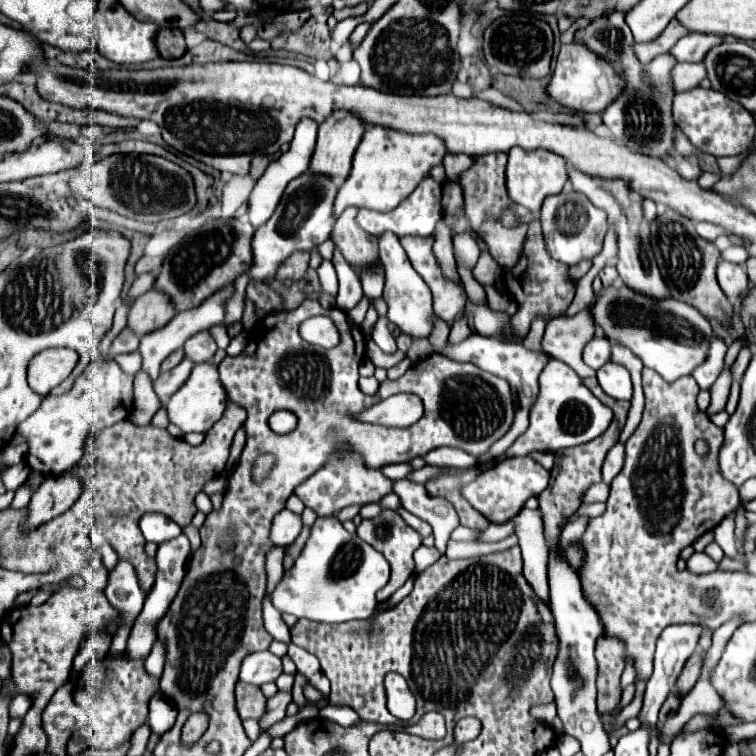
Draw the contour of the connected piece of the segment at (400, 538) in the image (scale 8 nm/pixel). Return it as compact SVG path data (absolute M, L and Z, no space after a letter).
M383 509L383 513L379 517L375 517L375 519L363 519L361 525L357 527L357 535L363 541L367 541L371 547L381 551L385 555L385 559L389 561L389 565L391 565L391 579L389 579L387 587L377 593L377 601L379 603L387 601L409 579L409 575L411 575L413 567L415 567L413 553L421 545L421 535L415 529L411 529L395 511L389 511L389 509Z

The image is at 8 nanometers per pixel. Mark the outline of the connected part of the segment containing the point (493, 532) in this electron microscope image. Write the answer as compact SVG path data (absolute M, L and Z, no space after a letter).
M508 521L505 525L489 525L489 529L485 531L485 535L480 537L480 542L496 542L515 533L515 525L513 521Z

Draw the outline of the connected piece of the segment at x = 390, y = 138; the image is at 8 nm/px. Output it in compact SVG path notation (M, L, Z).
M383 127L367 129L353 155L351 175L337 191L333 217L337 219L347 207L373 211L395 209L417 187L417 183L429 175L429 169L443 161L445 153L445 145L441 139L435 139L435 135L401 135L399 131L385 131Z

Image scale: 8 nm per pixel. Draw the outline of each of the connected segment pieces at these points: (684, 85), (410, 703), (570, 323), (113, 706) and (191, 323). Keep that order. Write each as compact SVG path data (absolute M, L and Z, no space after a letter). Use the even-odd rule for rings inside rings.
M683 63L683 65L675 65L673 69L673 83L677 91L693 89L703 77L705 77L703 63Z
M389 673L385 677L385 693L387 693L387 709L401 721L409 721L417 711L415 695L411 693L407 681L397 675Z
M581 311L573 319L555 317L549 321L545 335L541 339L541 351L567 363L581 379L595 377L595 371L581 361L583 347L593 339L595 327L589 319L589 311Z
M123 657L109 659L91 665L87 663L83 671L85 686L81 691L73 691L73 699L89 711L89 721L83 729L75 731L67 743L69 755L79 755L85 749L115 749L121 745L137 727L147 721L147 703L151 695L159 689L157 681L145 673L143 661L127 661Z
M231 285L225 287L225 289L221 289L221 291L217 291L217 295L209 297L201 307L195 307L193 311L183 311L181 315L175 315L175 317L171 319L171 323L165 325L163 329L153 331L151 335L141 337L141 357L143 357L141 371L145 371L145 373L151 377L151 381L155 381L155 379L159 377L159 367L161 367L163 359L169 357L175 349L183 347L183 343L185 343L191 335L195 335L195 333L201 331L201 329L209 329L211 325L221 323L221 319L223 319L223 315L225 315L225 313L223 313L223 301L225 301L225 295L229 295L229 291L231 291Z

